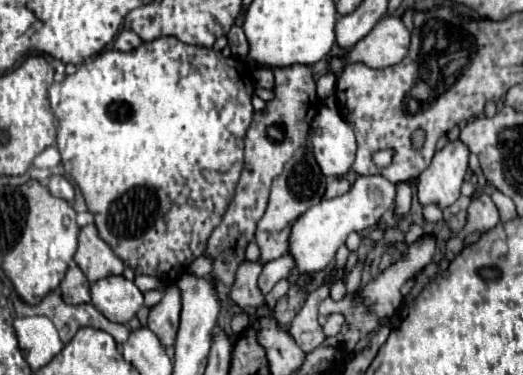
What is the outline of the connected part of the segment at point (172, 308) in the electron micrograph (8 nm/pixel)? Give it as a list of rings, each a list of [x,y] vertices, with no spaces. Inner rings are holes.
[[[176,285],[166,287],[162,301],[150,309],[148,315],[148,329],[154,331],[154,335],[160,339],[164,347],[174,345],[178,325],[180,325],[180,311],[182,311],[182,299],[180,289]]]

